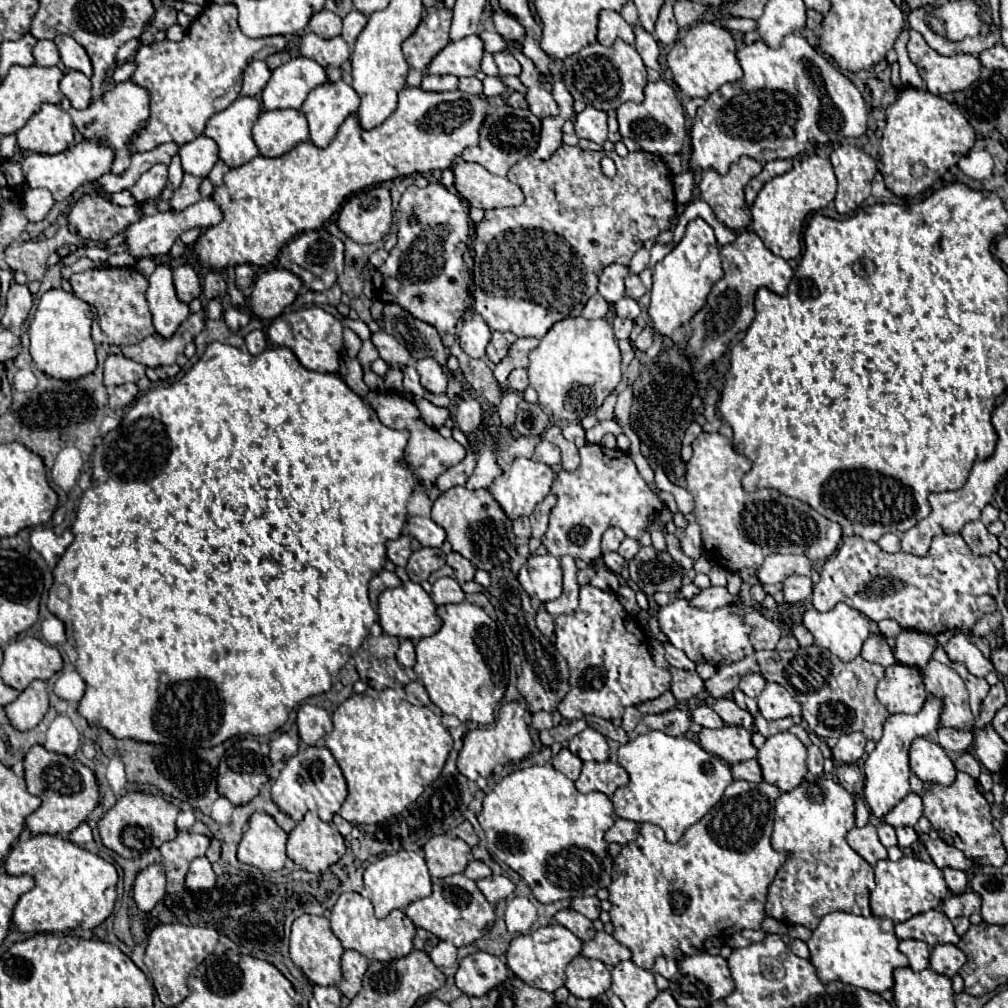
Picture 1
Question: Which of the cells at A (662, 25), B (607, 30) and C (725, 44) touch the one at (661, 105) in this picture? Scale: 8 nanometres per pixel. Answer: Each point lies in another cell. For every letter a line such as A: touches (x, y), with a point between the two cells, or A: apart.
A: apart
B: apart
C: touches (676, 88)

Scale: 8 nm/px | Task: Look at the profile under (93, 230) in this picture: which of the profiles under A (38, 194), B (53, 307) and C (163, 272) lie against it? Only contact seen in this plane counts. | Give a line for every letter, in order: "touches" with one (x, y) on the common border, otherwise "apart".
A: apart
B: apart
C: apart

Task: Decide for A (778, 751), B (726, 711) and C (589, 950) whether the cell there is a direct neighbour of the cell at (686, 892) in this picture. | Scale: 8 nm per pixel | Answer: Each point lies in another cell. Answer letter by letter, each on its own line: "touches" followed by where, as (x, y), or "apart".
A: touches (772, 785)
B: apart
C: touches (622, 945)

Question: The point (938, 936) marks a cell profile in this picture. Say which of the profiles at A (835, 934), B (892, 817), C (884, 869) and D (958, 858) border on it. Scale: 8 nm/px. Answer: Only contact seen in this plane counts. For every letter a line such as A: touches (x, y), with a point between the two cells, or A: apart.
A: touches (894, 933)
B: apart
C: touches (916, 914)
D: apart

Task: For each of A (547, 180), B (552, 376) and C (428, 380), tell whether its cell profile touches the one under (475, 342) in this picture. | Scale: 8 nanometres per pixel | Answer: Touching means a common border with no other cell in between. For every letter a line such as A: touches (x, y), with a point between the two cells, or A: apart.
A: touches (483, 320)
B: apart
C: apart

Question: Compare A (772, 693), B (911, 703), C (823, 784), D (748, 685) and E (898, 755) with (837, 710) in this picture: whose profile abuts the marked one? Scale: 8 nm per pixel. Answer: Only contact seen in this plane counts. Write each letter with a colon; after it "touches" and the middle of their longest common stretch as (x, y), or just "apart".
A: touches (788, 693)
B: touches (876, 694)
C: apart
D: touches (760, 675)
E: touches (882, 728)

